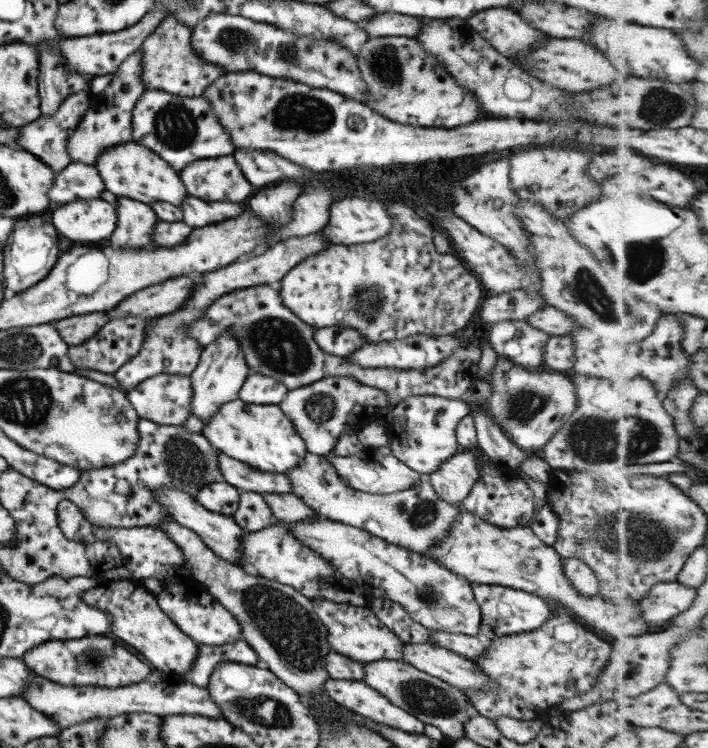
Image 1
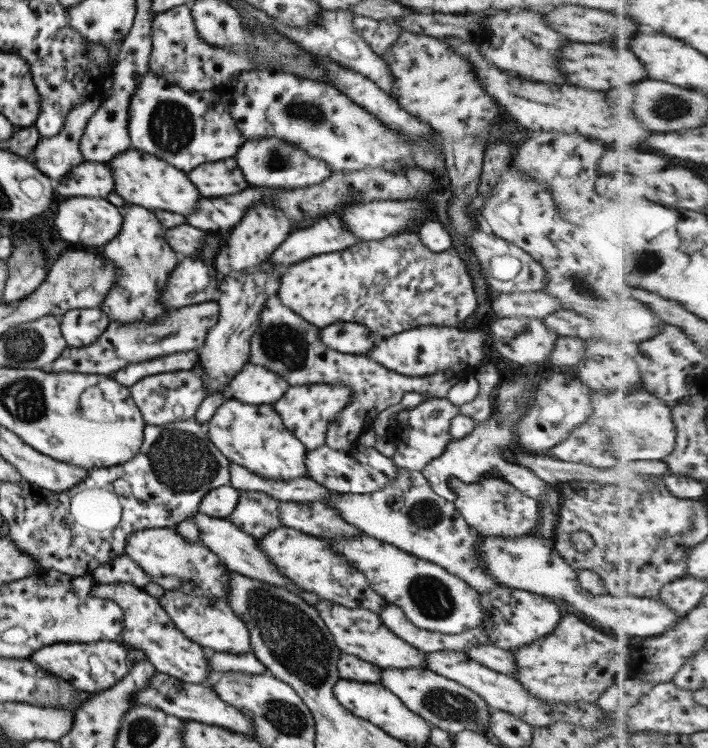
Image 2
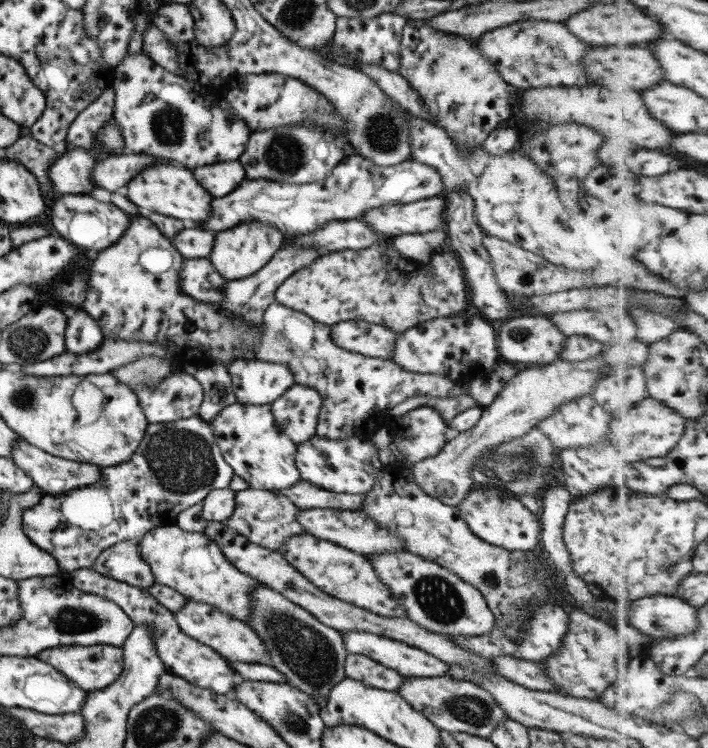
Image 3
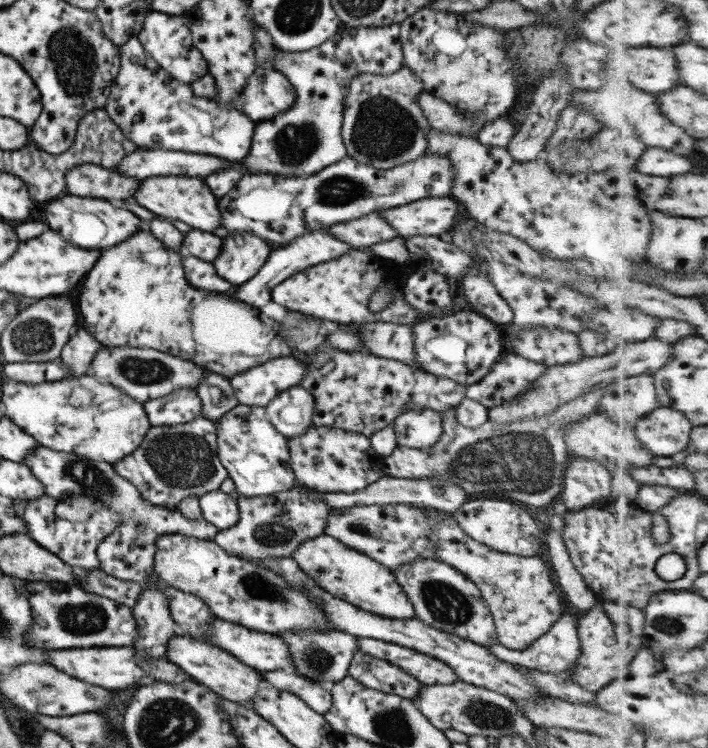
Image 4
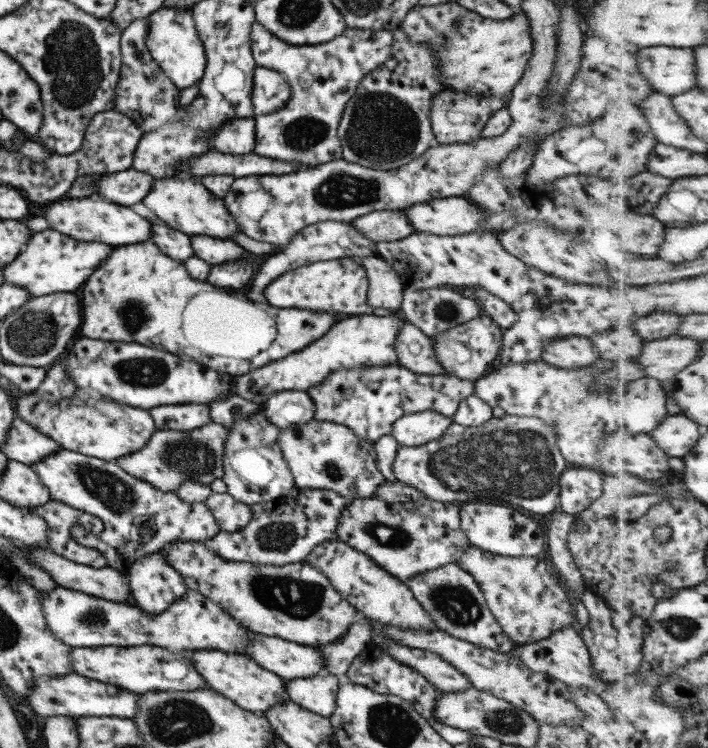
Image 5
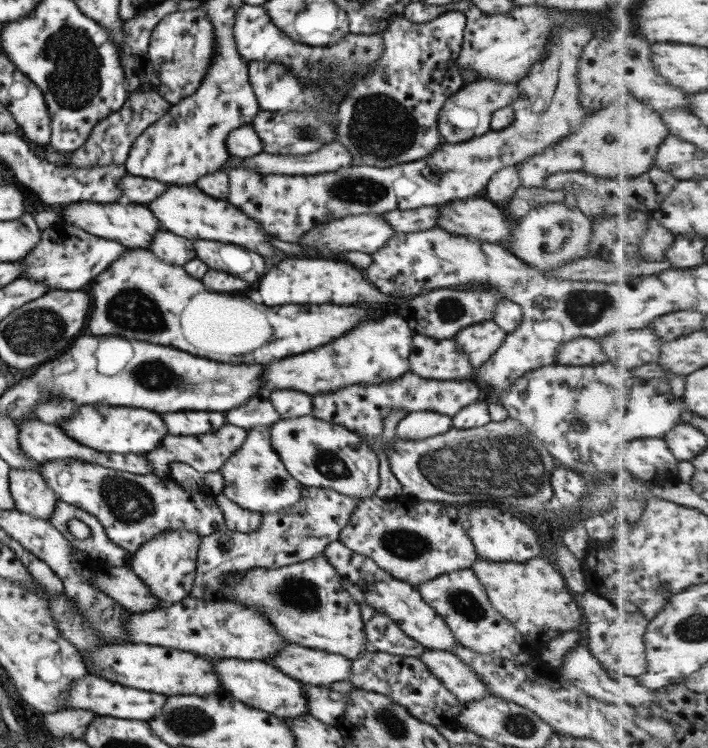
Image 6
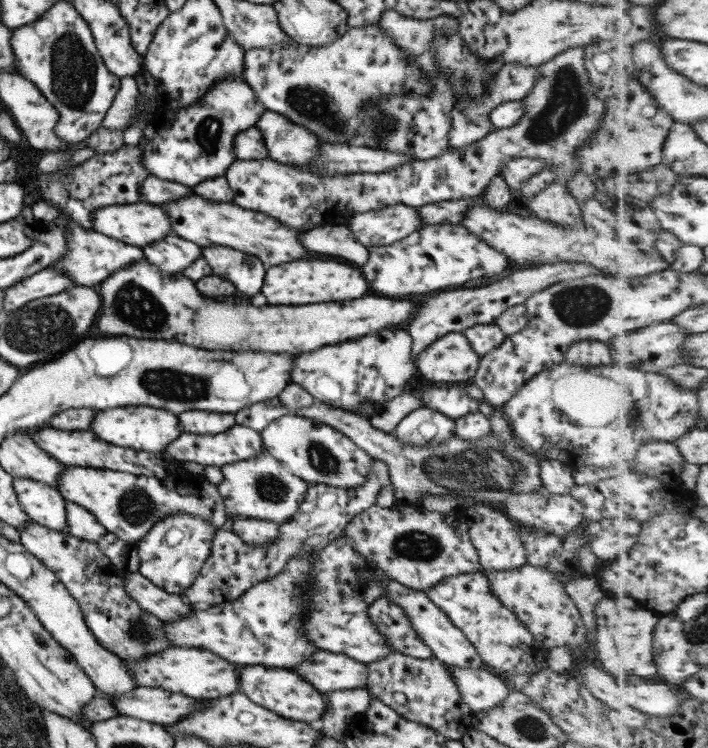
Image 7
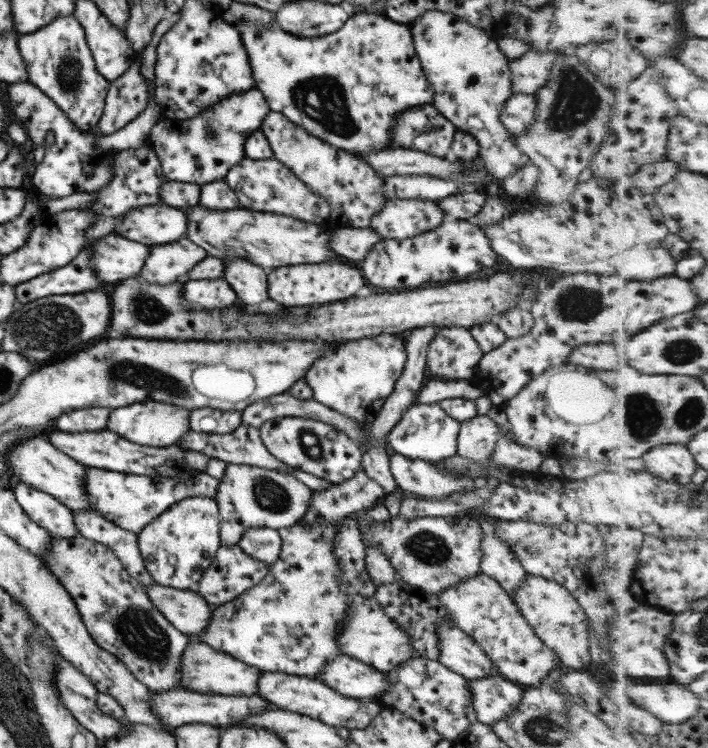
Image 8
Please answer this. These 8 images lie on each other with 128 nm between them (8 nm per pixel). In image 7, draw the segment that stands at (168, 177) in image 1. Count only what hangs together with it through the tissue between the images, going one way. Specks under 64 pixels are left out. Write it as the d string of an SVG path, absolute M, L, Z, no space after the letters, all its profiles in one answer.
M185 196L175 202L161 204L169 214L172 234L194 242L201 248L217 245L253 254L263 266L275 266L283 262L305 260L309 252L301 244L301 232L281 226L279 221L263 213L242 209L233 202L213 202L201 196Z

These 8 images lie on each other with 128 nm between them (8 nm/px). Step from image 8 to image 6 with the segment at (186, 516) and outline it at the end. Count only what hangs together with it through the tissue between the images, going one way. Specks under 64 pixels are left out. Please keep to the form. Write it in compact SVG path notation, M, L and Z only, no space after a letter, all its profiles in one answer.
M167 530L143 543L130 558L131 571L149 587L150 594L169 607L189 595L196 570L197 548L202 538L185 530Z

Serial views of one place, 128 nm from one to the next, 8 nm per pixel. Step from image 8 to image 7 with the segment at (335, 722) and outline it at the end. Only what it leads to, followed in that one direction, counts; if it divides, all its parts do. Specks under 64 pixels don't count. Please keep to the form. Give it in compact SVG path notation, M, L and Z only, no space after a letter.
M242 666L237 667L239 677L238 691L243 693L251 702L272 710L275 714L294 721L301 721L318 725L323 718L327 701L324 694L314 689L290 669L271 668L269 666Z

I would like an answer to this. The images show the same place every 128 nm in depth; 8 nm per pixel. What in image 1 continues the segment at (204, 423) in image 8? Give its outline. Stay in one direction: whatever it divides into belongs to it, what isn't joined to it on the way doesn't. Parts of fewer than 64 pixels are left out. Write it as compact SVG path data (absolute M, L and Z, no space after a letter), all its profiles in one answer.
M161 373L146 378L125 393L138 418L149 419L158 425L181 425L191 414L191 381L188 376Z

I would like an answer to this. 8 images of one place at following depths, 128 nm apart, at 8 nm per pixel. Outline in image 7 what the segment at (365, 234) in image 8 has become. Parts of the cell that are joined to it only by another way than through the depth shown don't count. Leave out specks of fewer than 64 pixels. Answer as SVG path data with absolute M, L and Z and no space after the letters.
M340 221L333 226L319 226L309 230L303 238L303 246L311 252L339 256L359 266L368 260L368 249L355 241L353 233Z

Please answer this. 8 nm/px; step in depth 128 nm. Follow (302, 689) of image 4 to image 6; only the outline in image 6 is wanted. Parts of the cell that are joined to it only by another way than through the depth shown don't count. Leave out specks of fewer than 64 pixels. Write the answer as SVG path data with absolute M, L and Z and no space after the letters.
M302 683L301 689L307 699L307 712L313 718L333 727L341 720L347 706L347 693L335 692L329 686L311 686Z

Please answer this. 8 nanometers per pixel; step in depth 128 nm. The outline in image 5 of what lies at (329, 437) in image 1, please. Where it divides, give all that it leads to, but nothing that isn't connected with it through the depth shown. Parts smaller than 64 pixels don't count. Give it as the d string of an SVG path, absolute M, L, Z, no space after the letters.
M283 390L269 395L261 412L278 429L285 429L309 421L314 415L314 404L303 390Z

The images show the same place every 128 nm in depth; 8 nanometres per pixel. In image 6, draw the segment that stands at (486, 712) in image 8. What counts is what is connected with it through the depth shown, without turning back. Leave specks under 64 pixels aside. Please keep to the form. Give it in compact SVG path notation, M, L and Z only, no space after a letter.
M425 649L417 658L460 702L475 702L491 696L487 685L457 655L445 650Z

